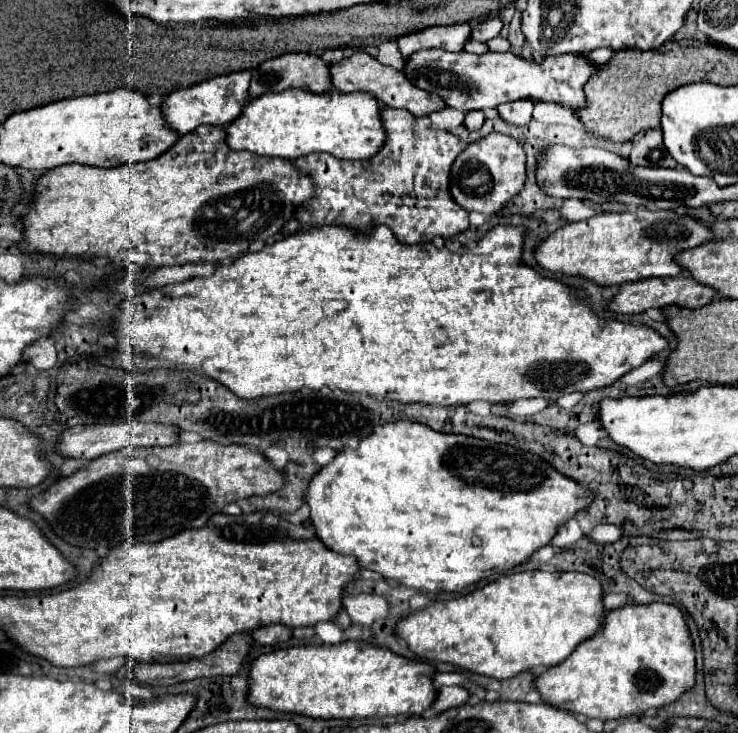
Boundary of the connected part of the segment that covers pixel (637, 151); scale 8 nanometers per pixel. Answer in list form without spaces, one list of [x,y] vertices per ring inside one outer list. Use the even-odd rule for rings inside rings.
[[[642,130],[642,134],[636,134],[632,140],[634,148],[630,154],[632,166],[654,166],[654,168],[676,168],[678,162],[670,156],[662,142],[662,130]]]

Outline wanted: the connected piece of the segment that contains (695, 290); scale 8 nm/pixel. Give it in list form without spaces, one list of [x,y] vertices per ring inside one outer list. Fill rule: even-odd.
[[[676,276],[676,278],[646,278],[640,282],[630,282],[630,284],[622,284],[620,294],[614,296],[610,310],[614,312],[622,312],[622,314],[636,314],[636,312],[644,312],[650,308],[664,308],[670,304],[678,304],[684,308],[698,308],[698,306],[706,306],[710,300],[716,298],[716,290],[692,280],[690,276]]]

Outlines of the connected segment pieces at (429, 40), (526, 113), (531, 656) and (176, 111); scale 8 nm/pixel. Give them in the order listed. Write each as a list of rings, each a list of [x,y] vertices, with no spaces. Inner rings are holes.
[[[452,24],[452,26],[430,26],[406,36],[400,36],[398,48],[408,60],[412,54],[418,50],[432,50],[432,48],[442,48],[446,52],[462,52],[466,40],[470,38],[470,24]]]
[[[530,100],[506,102],[498,106],[498,112],[506,122],[514,126],[526,126],[532,120],[532,102]]]
[[[518,572],[502,576],[468,596],[434,602],[398,622],[396,634],[426,660],[456,664],[498,680],[536,666],[556,666],[604,626],[600,582],[582,572]]]
[[[234,72],[226,76],[214,76],[206,82],[200,82],[196,86],[184,88],[184,90],[174,90],[162,104],[166,122],[172,130],[180,134],[192,132],[200,124],[212,124],[212,126],[228,126],[238,118],[246,106],[248,100],[248,88],[250,88],[250,72]]]

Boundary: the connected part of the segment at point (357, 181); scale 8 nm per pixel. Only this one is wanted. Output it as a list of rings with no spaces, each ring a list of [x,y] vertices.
[[[382,108],[382,122],[388,132],[380,154],[366,162],[346,162],[330,154],[308,154],[294,164],[312,176],[316,196],[302,204],[296,218],[302,224],[340,224],[362,232],[386,224],[402,244],[426,244],[434,236],[450,238],[468,228],[468,212],[454,204],[448,192],[448,176],[454,158],[464,148],[462,142],[436,130],[430,118],[414,118],[408,110]]]

